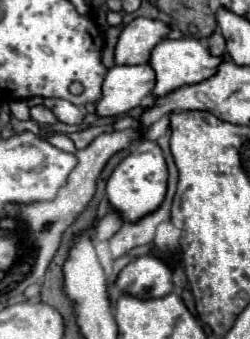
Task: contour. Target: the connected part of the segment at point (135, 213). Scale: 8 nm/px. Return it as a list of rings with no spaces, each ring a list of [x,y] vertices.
[[[142,140],[136,144],[132,154],[128,154],[112,172],[106,194],[110,198],[110,204],[114,210],[122,214],[124,220],[138,220],[150,212],[154,212],[166,194],[166,180],[168,180],[168,168],[164,162],[164,154],[160,146],[152,140]]]

